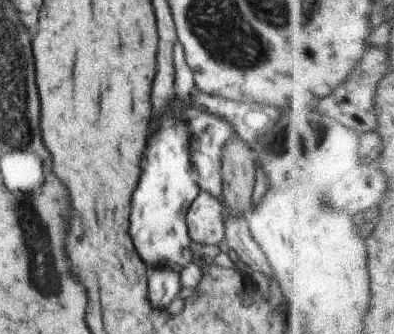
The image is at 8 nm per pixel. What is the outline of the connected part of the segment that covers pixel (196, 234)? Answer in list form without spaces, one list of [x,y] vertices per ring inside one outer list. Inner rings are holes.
[[[200,190],[186,215],[189,237],[201,245],[218,245],[224,238],[224,211],[219,199]]]

